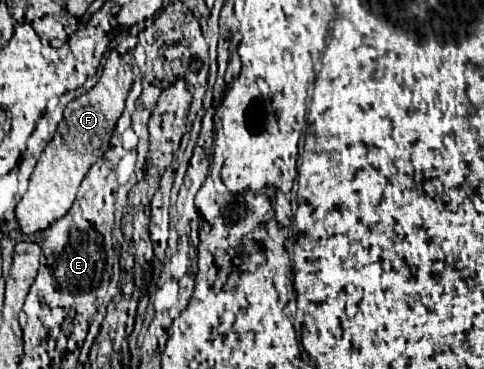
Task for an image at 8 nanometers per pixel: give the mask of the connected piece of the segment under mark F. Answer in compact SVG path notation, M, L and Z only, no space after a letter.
M112 50L108 54L108 60L104 64L104 72L98 84L90 92L82 94L80 98L72 100L66 106L64 120L58 126L54 140L44 148L42 156L38 158L38 164L30 176L28 190L16 206L16 220L24 234L46 230L52 222L66 216L66 212L70 210L76 198L80 182L88 174L90 166L96 160L100 160L108 150L114 126L122 116L124 102L128 98L132 82L134 82L134 76L130 66L118 56L116 50Z

